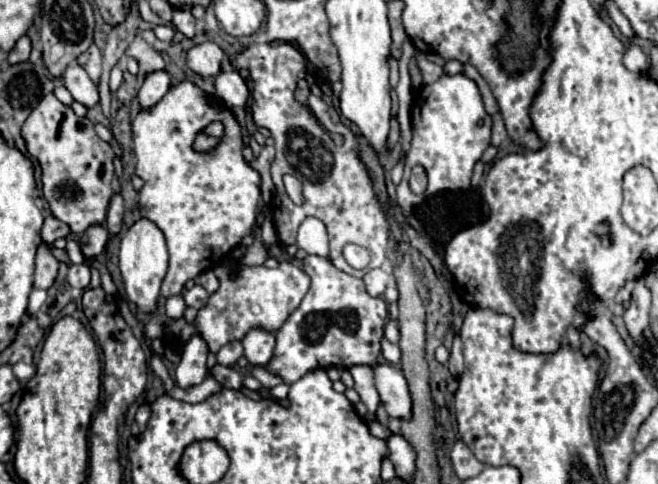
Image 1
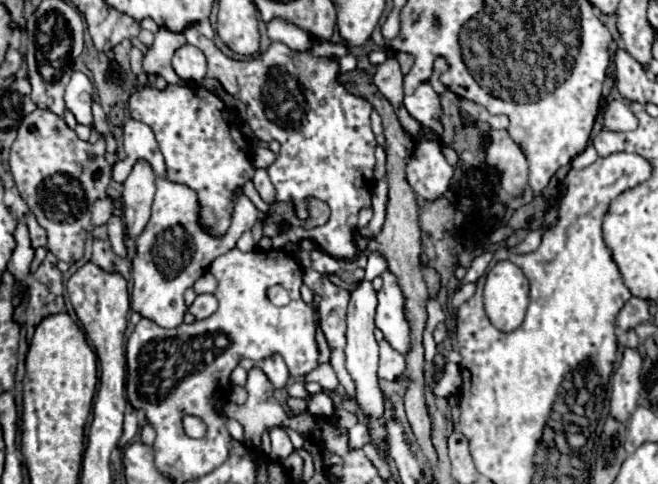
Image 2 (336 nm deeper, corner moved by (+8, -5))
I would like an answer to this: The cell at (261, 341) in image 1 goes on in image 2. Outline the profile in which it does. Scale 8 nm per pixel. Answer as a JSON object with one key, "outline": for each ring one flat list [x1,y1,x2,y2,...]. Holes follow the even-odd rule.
{"outline":[[251,369,251,371,249,371,249,379,247,379,245,389,249,391,249,399,241,406,227,402,225,407,223,407,222,413,225,413,225,415,231,417,231,419,237,419,237,421,243,425,243,429,245,429,245,441,247,441,249,447,257,449,257,447,261,445,261,435,263,435,265,431,275,429,275,427,293,429,293,431,299,433,301,437,305,437,305,439,309,437,309,431,313,429,315,417,313,417,309,411,299,413,299,415,287,415,287,411,283,409,283,405,281,405,277,399,273,399,271,383,269,383,269,379,265,377,265,373,263,373,261,369]]}

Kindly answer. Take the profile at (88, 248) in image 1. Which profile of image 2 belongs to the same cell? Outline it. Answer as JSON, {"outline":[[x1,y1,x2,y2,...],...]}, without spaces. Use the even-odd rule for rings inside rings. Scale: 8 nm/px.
{"outline":[[103,197,97,199,97,203,93,203,91,207,91,215,93,215,93,225,105,225,109,221,109,217,113,215,113,199,111,197]]}

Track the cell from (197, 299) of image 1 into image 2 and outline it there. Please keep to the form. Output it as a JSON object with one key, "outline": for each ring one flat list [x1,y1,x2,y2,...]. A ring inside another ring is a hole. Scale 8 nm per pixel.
{"outline":[[197,295,197,299,189,307,189,313,193,313,197,319,205,319,215,311,217,311,215,295]]}

